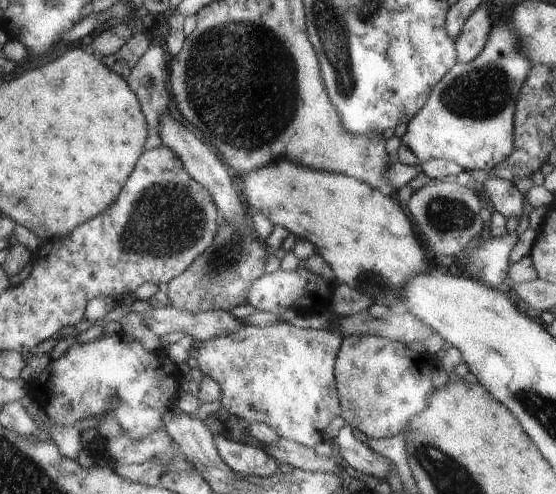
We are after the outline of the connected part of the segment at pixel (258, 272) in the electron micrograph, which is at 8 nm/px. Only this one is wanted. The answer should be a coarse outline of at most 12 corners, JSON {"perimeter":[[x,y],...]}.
{"perimeter":[[221,224],[210,247],[167,283],[197,314],[244,303],[266,251]]}

